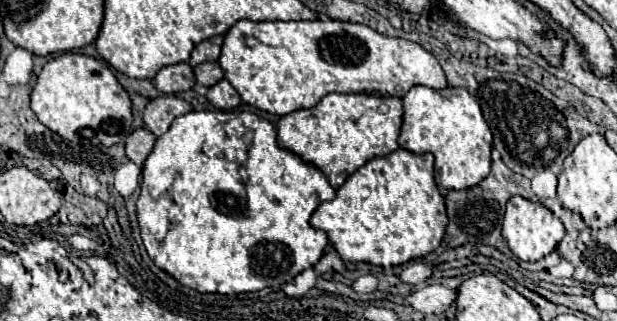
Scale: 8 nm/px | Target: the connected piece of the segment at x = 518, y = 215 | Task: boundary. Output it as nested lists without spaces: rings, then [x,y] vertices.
[[[513,196],[513,198],[507,200],[501,234],[503,234],[509,250],[519,260],[537,262],[537,260],[545,258],[549,252],[555,250],[555,246],[561,242],[565,230],[563,230],[563,224],[559,222],[559,218],[549,208],[545,208],[543,204],[531,202],[531,200],[521,198],[521,196]]]

